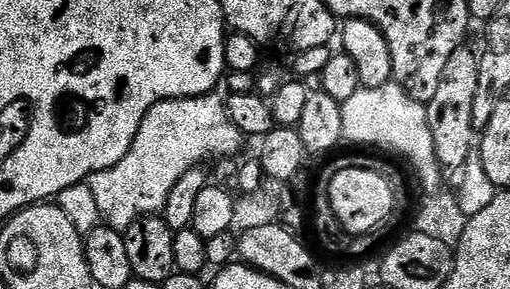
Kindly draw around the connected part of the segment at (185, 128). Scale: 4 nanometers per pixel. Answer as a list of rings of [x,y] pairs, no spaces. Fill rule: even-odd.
[[[214,92],[198,98],[172,98],[166,102],[157,102],[147,112],[127,156],[123,156],[119,164],[103,172],[95,172],[87,179],[91,193],[95,196],[95,204],[99,204],[99,214],[104,225],[123,232],[135,224],[135,220],[160,215],[165,209],[171,188],[175,188],[175,184],[179,184],[187,172],[198,169],[205,164],[201,162],[209,162],[213,157],[229,158],[240,152],[243,141],[241,129],[229,114],[226,99],[219,95]]]

